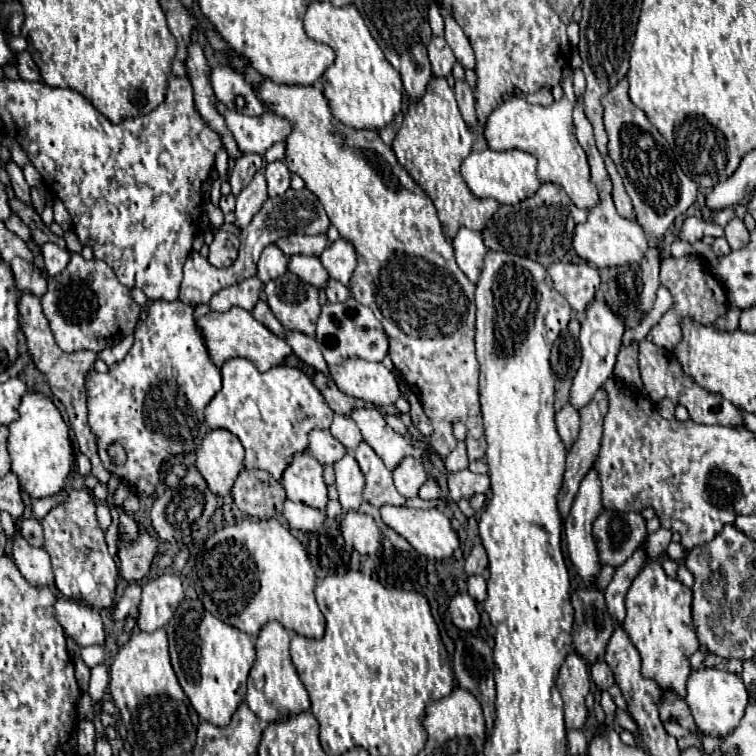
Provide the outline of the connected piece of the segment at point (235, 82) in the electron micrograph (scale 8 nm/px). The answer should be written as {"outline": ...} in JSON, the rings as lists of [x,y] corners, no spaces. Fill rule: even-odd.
{"outline":[[[219,66],[211,74],[211,84],[217,100],[225,108],[245,116],[259,116],[259,100],[241,74],[233,72],[227,66]]]}

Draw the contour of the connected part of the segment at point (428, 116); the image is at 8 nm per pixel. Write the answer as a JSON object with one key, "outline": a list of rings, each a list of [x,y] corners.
{"outline":[[[431,78],[425,96],[417,102],[411,104],[405,118],[403,126],[399,128],[395,140],[393,140],[393,152],[399,160],[399,164],[409,172],[409,176],[419,184],[419,188],[433,200],[437,208],[437,216],[443,224],[443,234],[451,242],[453,236],[457,236],[459,228],[473,228],[475,232],[483,232],[485,224],[489,218],[499,208],[499,202],[493,198],[479,200],[471,194],[467,184],[461,178],[459,166],[461,162],[469,156],[473,148],[475,136],[463,122],[455,94],[449,88],[447,80],[443,78]]]}

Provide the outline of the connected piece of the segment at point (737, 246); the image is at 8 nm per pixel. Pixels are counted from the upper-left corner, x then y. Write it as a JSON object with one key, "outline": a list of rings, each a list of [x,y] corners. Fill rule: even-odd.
{"outline":[[[733,218],[727,226],[725,226],[725,238],[731,246],[731,250],[741,250],[749,244],[749,232],[743,224],[743,220],[739,218]]]}

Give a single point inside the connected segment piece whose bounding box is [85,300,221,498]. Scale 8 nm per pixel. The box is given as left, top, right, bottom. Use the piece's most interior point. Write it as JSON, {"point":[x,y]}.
{"point":[152,401]}

